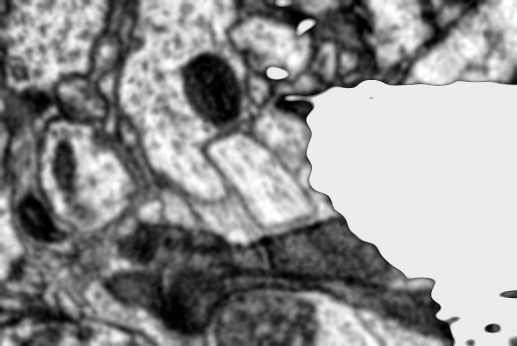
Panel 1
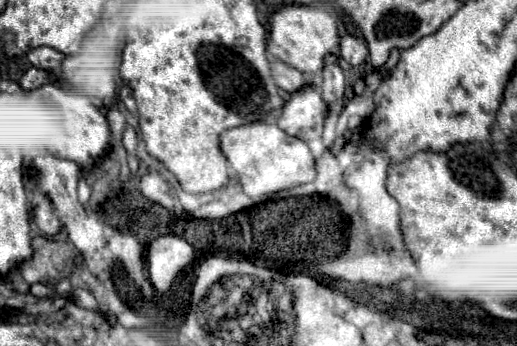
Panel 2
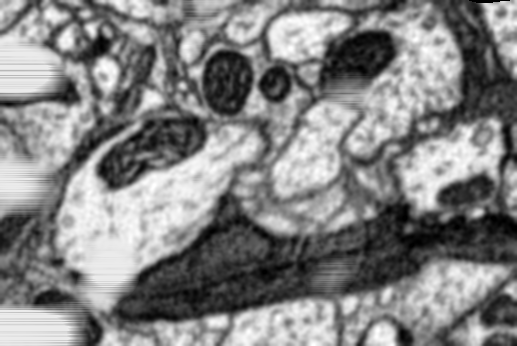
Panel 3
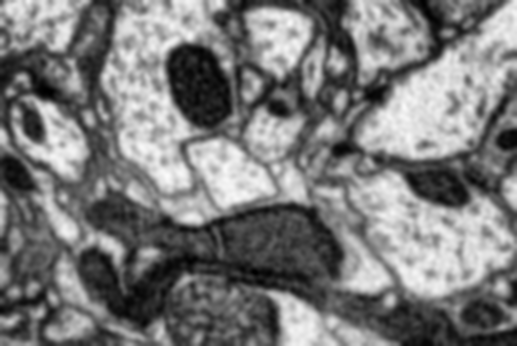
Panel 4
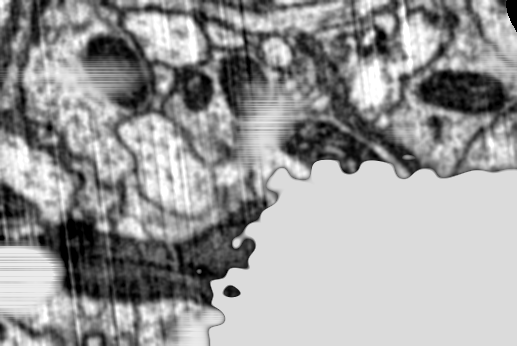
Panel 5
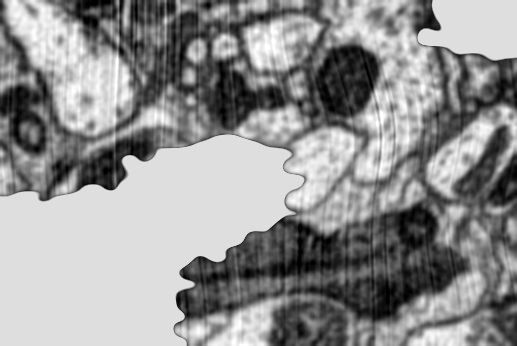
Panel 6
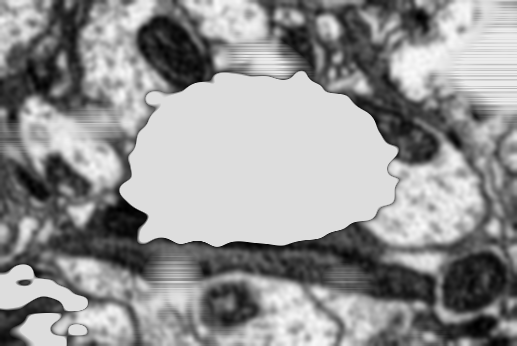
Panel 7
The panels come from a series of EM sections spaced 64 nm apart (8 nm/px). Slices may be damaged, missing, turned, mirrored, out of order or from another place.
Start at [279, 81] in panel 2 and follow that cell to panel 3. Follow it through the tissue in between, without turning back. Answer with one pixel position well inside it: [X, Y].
[310, 74]

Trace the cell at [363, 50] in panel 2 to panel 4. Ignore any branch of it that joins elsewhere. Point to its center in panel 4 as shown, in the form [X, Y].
[338, 64]

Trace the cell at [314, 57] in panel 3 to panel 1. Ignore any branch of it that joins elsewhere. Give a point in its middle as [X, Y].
[279, 49]

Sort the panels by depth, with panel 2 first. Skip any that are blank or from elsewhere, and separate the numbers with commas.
2, 4, 1, 6, 7, 5, 3

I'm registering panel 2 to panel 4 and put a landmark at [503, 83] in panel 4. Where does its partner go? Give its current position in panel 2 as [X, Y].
[515, 39]

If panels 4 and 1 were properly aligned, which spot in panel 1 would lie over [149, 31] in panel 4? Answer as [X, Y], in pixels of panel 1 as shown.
[170, 49]

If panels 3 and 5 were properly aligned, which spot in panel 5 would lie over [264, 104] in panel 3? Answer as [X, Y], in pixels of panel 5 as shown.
[209, 106]

